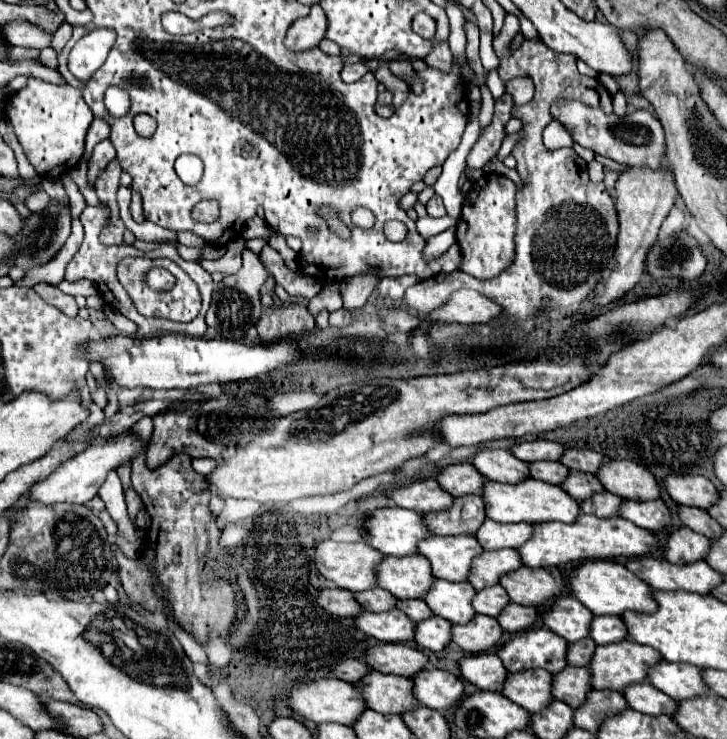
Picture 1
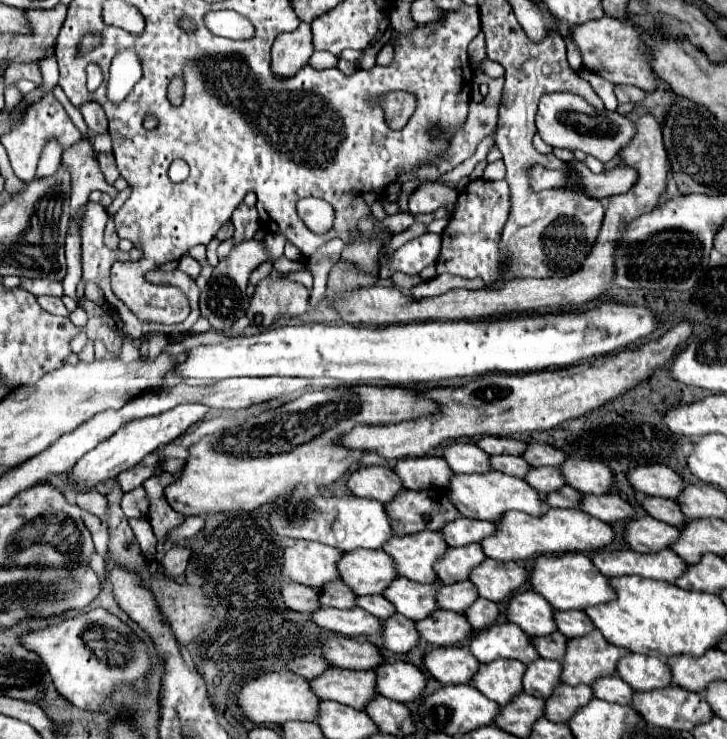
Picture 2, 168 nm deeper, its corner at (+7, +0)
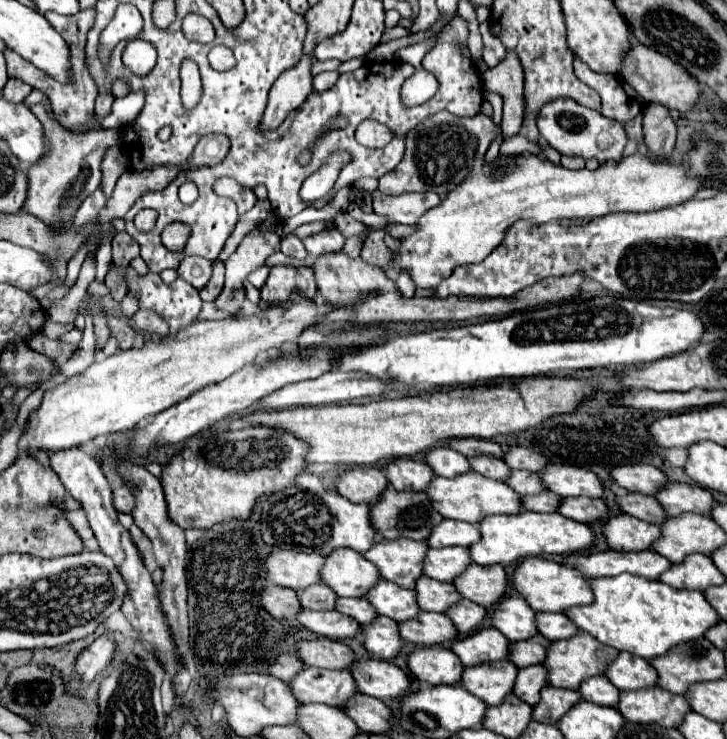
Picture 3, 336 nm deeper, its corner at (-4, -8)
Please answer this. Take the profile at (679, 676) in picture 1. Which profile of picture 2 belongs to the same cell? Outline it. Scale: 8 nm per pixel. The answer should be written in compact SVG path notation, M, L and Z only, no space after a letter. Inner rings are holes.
M630 653L618 661L618 677L630 683L636 691L654 691L672 685L672 671L666 661L638 653Z

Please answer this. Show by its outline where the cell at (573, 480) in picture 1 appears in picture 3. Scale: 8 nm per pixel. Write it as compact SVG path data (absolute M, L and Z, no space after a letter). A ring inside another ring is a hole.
M513 471L509 473L505 483L519 495L535 495L543 491L543 485L539 485L539 475L531 471Z

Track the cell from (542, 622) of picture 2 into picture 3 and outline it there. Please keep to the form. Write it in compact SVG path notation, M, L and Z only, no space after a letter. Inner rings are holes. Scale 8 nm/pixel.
M515 595L503 597L497 607L489 613L491 627L499 629L509 641L523 641L537 635L535 629L535 611Z

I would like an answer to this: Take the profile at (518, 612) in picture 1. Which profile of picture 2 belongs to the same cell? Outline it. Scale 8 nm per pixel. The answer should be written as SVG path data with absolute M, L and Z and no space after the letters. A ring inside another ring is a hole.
M476 599L476 605L472 605L468 609L468 613L464 613L470 621L470 625L474 625L476 631L482 631L482 629L488 629L490 625L494 625L500 617L500 609L498 609L498 603L494 601L488 601L488 599Z

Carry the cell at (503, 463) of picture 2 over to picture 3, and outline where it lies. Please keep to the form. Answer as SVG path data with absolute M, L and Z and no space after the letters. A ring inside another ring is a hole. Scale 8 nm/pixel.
M477 455L477 457L469 457L469 465L473 471L491 477L491 479L505 479L507 473L511 471L503 459L495 459L495 457L485 457L485 455Z

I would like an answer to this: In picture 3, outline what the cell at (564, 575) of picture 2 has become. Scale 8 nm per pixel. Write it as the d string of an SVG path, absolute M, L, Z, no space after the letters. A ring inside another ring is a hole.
M527 557L523 559L513 575L509 577L511 581L511 589L519 593L521 599L525 599L529 603L529 607L533 611L553 611L559 613L571 605L587 605L593 597L591 597L591 587L587 585L587 579L575 571L575 569L567 569L561 563L555 561L547 561L543 557Z

